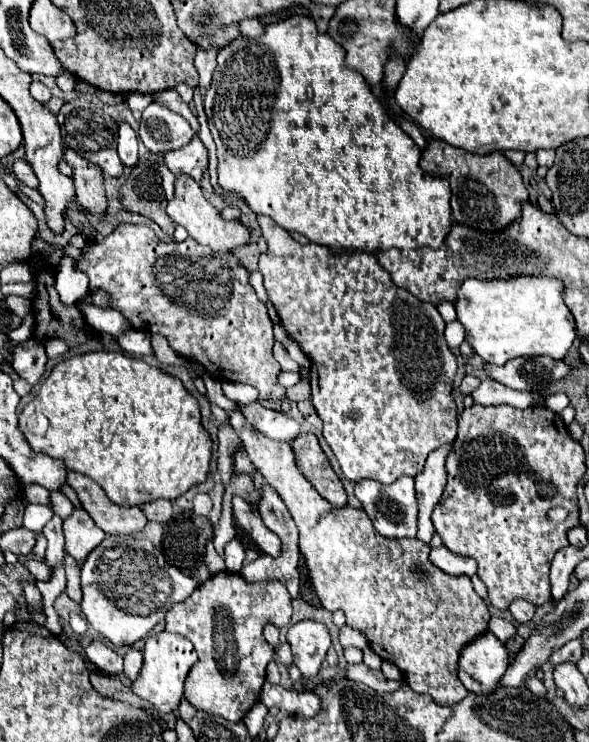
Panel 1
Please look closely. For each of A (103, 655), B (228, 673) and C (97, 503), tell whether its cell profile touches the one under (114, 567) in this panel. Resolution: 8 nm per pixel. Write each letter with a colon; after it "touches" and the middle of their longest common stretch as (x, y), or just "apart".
A: touches (105, 641)
B: touches (177, 602)
C: touches (123, 534)

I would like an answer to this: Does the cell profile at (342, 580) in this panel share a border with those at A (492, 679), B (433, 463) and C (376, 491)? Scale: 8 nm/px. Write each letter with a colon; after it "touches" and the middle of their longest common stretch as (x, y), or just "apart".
A: touches (458, 659)
B: touches (422, 542)
C: touches (377, 530)

